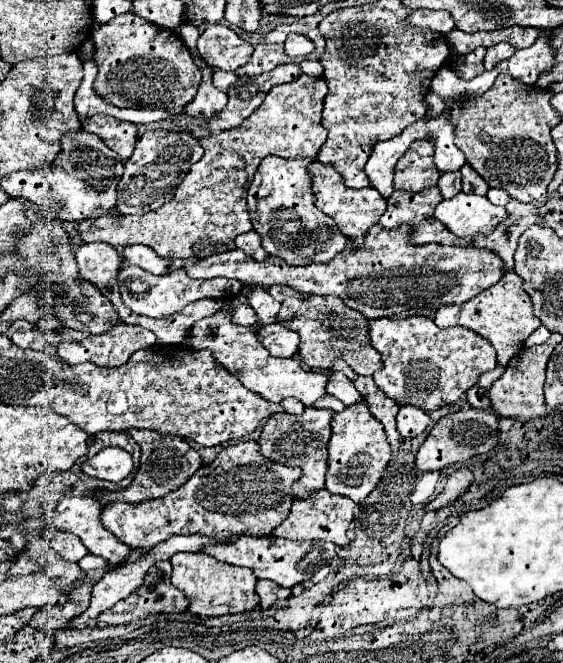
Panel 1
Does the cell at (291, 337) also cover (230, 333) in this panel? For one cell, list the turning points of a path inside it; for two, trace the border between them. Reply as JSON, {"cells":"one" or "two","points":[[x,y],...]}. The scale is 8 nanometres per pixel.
{"cells":"two","points":[[256,326],[256,328],[258,329],[258,338],[261,340],[261,343],[275,357],[297,357]]}

